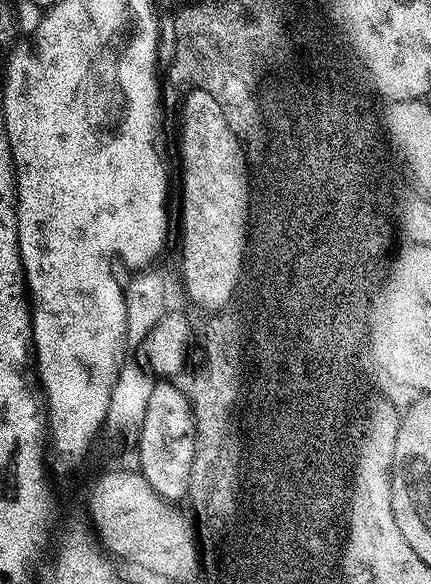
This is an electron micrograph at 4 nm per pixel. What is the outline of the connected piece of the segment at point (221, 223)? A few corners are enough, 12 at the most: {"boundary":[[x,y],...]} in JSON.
{"boundary":[[223,105],[181,111],[181,275],[232,297],[250,230],[249,165]]}

